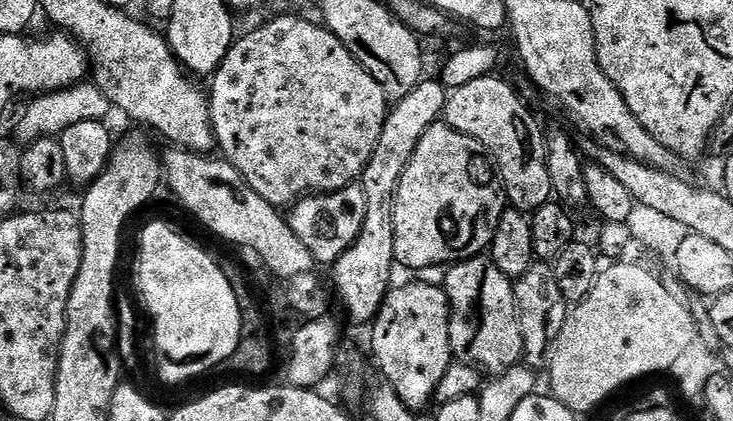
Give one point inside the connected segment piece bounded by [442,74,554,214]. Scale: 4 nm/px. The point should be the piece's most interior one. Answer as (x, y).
(489, 110)

